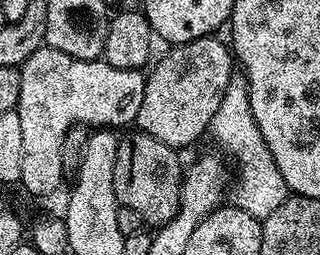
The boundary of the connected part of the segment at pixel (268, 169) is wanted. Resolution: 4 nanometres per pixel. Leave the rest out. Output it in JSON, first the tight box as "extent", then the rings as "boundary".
{"extent":[210,74,290,221],"boundary":[[[233,74],[226,89],[226,97],[222,97],[218,113],[214,113],[210,139],[211,135],[213,141],[221,147],[219,150],[225,156],[233,155],[237,165],[240,166],[240,176],[237,179],[235,176],[234,186],[230,191],[231,206],[242,209],[255,219],[263,221],[270,213],[274,213],[274,209],[278,209],[278,205],[282,205],[284,200],[289,198],[290,192],[286,181],[282,181],[282,173],[278,173],[278,165],[274,165],[274,157],[254,121],[248,96],[248,82],[244,80],[243,74]]]}

